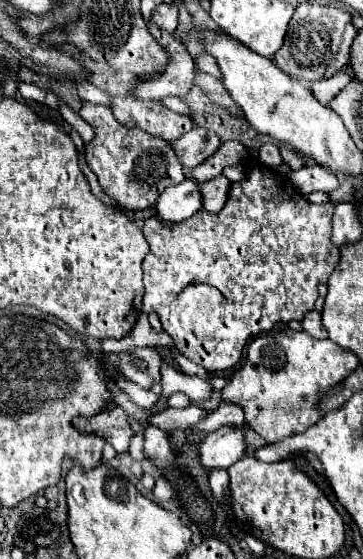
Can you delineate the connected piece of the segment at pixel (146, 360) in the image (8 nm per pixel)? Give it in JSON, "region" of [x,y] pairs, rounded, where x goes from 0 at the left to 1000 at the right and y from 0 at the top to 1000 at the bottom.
{"region":[[[416,621],[361,624],[355,631],[328,635],[278,635],[273,649],[311,649],[333,671],[383,685],[399,696],[416,696],[421,685],[444,682],[449,642]]]}

